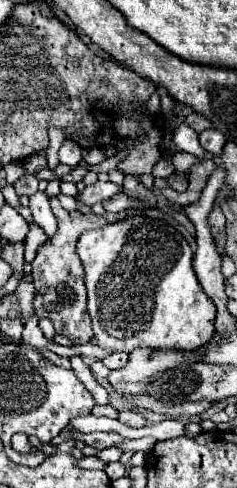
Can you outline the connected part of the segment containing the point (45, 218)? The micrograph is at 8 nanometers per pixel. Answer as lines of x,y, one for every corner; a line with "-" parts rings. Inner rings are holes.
38,191
30,197
30,211
34,215
34,221
44,229
44,233
48,237
52,237
56,233
56,217
54,217
54,213
50,209
50,201
44,193

